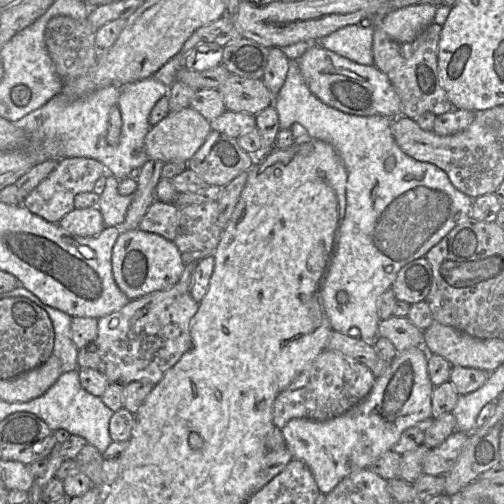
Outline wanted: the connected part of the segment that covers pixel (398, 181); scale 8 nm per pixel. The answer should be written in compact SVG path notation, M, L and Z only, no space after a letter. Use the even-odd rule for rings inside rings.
M296 59L289 61L285 82L274 98L274 108L278 113L280 129L289 129L294 123L301 124L311 138L332 145L347 169L345 216L320 295L333 330L374 343L381 321L377 310L378 298L391 289L405 265L425 257L453 228L472 218L474 198L458 190L448 174L438 166L405 154L392 136L392 118L379 115L357 116L323 103L308 88ZM390 156L395 157L396 165L392 170L386 170L385 161Z

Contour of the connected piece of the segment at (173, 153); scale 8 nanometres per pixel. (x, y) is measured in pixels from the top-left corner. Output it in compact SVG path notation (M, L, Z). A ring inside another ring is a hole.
M191 107L169 112L158 124L151 126L145 137L145 152L149 159L163 163L187 162L204 144L210 131L210 121Z

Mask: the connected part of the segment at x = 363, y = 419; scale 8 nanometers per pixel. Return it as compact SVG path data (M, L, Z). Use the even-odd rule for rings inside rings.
M423 346L400 351L387 370L376 378L369 394L345 413L325 421L294 418L281 429L286 447L294 459L299 459L308 466L322 494L332 491L354 470L368 468L383 453L392 450L406 429L433 419L432 392L435 387L428 373L428 356Z

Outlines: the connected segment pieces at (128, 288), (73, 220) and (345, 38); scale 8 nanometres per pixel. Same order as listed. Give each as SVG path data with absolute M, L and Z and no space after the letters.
M123 230L112 250L112 272L118 287L130 299L168 289L179 281L185 264L174 241L140 230Z
M75 208L67 213L58 224L67 232L81 237L95 237L105 228L98 208Z
M361 21L321 38L319 45L358 64L372 66L374 29L370 21Z

